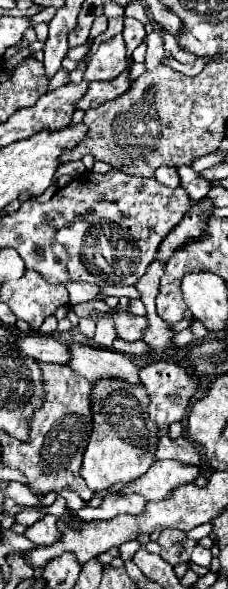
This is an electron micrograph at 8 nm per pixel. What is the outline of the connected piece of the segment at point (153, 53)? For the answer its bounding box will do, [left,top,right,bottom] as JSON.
[145,31,163,71]

